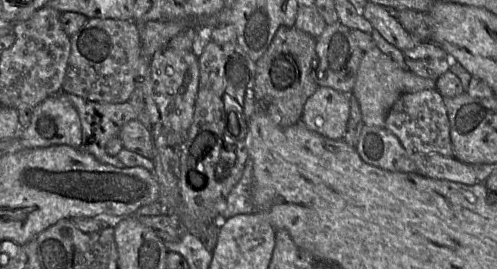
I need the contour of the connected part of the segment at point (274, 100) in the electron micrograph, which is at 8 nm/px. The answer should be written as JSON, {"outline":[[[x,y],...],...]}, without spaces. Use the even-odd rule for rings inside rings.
{"outline":[[[281,26],[266,51],[256,61],[254,94],[256,108],[264,111],[279,126],[300,121],[306,100],[319,86],[311,61],[316,57],[317,38],[294,26]]]}

